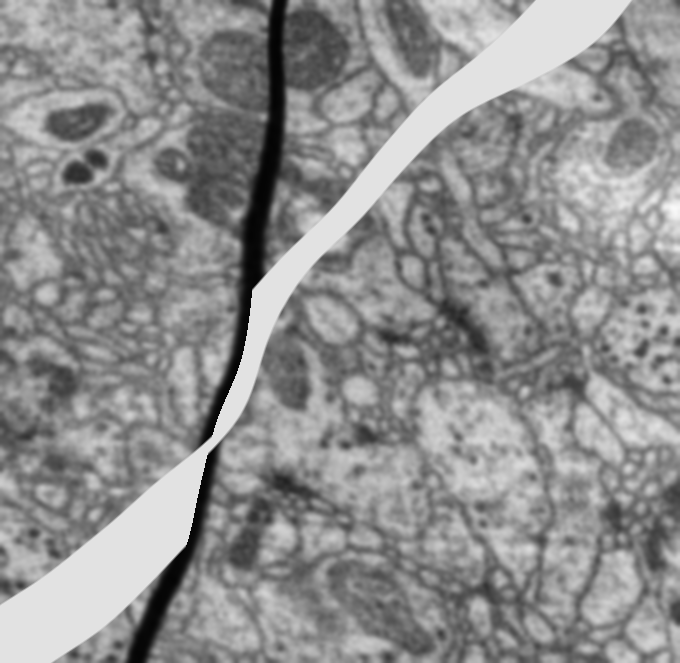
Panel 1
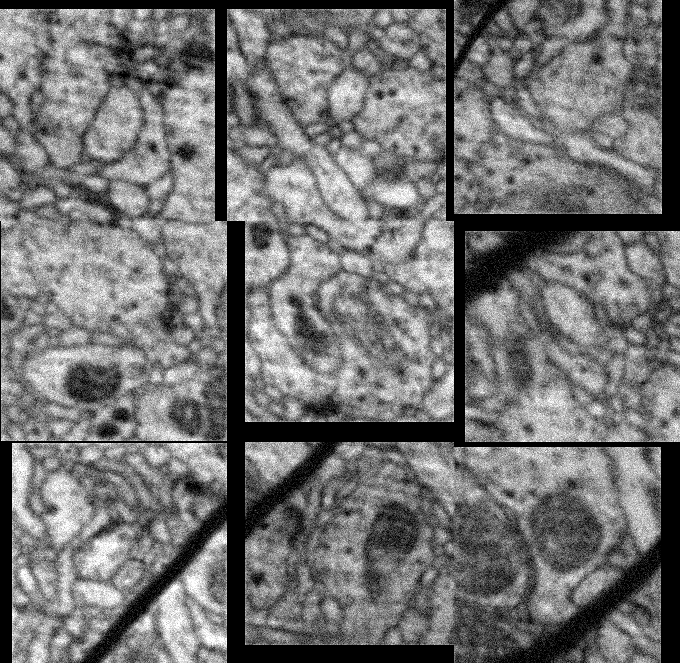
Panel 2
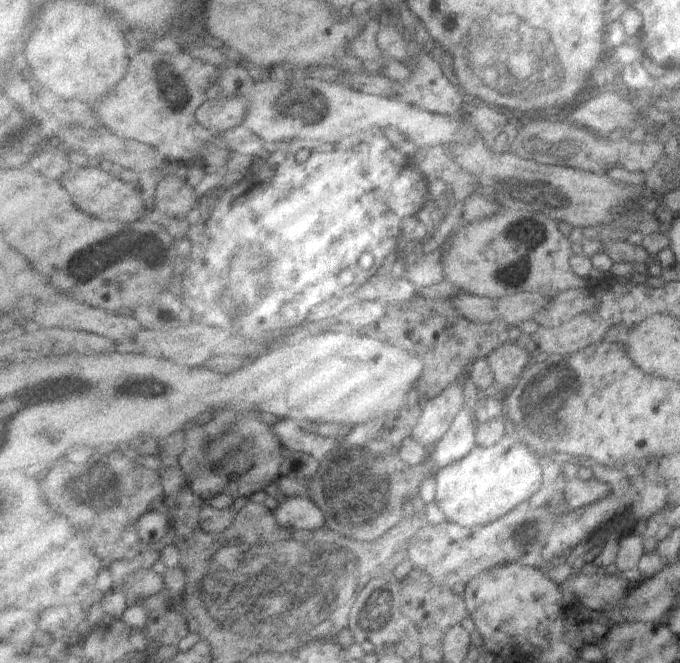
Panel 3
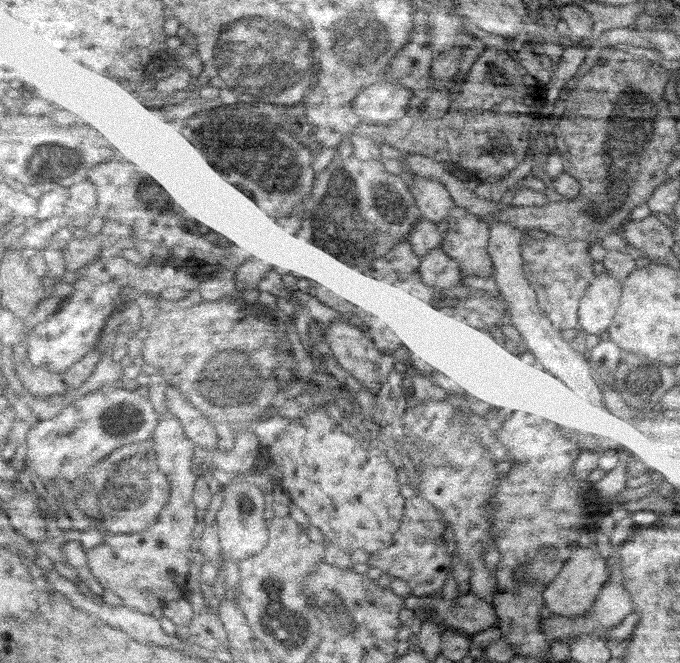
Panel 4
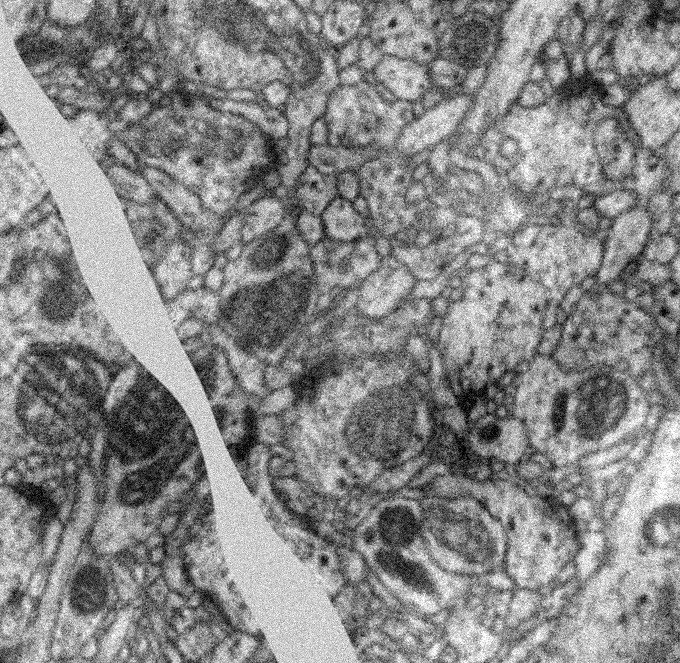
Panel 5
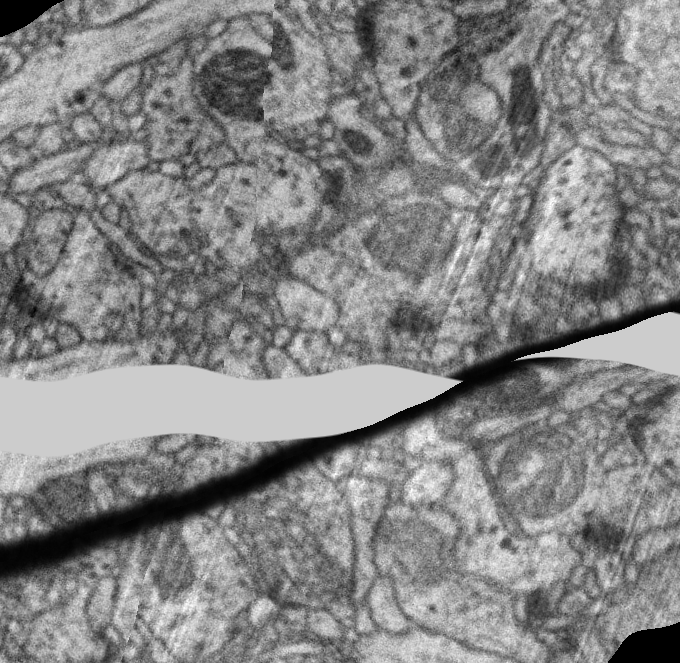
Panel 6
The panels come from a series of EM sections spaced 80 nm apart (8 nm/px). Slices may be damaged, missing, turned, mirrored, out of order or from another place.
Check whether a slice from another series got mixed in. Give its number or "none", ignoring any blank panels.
3

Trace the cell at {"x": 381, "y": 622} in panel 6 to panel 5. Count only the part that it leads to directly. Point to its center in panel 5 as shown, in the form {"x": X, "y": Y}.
{"x": 129, "y": 183}

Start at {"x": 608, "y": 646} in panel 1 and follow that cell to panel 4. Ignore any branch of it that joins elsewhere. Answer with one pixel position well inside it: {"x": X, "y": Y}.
{"x": 594, "y": 654}

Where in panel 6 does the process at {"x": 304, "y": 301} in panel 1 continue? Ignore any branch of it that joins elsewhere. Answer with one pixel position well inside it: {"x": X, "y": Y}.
{"x": 300, "y": 307}

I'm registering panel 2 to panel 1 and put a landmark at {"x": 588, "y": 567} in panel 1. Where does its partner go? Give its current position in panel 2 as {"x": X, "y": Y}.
{"x": 91, "y": 100}

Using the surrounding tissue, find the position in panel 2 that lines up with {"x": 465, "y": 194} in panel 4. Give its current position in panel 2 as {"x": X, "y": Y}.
{"x": 643, "y": 637}

